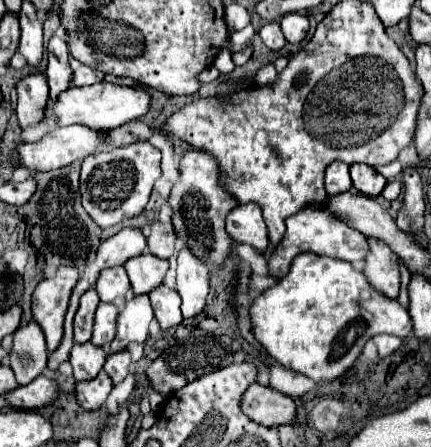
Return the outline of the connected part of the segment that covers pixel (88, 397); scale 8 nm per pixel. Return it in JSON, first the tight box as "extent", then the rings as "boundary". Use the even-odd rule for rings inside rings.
{"extent":[77,370,113,410],"boundary":[[[101,370],[93,380],[77,382],[79,406],[83,406],[85,410],[99,410],[105,404],[111,388],[113,388],[113,382],[105,370]]]}

